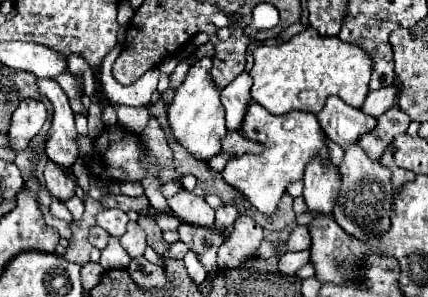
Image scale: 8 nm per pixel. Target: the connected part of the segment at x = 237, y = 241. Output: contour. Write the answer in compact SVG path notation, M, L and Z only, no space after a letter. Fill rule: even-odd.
M242 214L232 226L230 236L218 248L218 266L220 268L238 268L248 258L254 258L262 242L262 226L256 224L250 216Z

